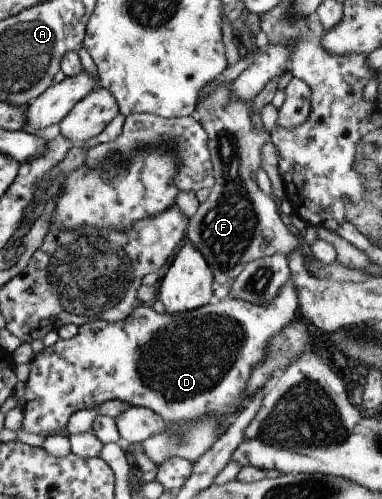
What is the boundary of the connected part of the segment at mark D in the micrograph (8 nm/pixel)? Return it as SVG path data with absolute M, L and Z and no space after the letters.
M292 275L282 285L282 288L278 291L276 297L274 297L269 303L266 304L252 304L248 301L243 301L237 298L226 297L222 300L213 300L205 307L200 307L190 312L178 313L169 315L164 313L160 315L153 310L153 307L145 307L140 304L136 307L136 310L125 320L117 323L111 323L106 321L98 322L86 322L86 324L80 327L80 331L75 337L68 340L62 340L61 338L54 343L51 347L45 347L40 351L40 354L36 354L29 364L29 377L26 383L26 404L22 407L24 410L24 421L22 421L22 431L26 433L32 433L40 436L52 436L56 434L64 434L67 430L67 424L70 417L78 411L90 410L93 408L100 408L100 405L106 403L109 400L119 400L128 403L130 406L141 406L151 411L154 411L157 415L160 415L166 422L170 421L176 424L182 424L183 422L190 422L195 420L202 420L213 416L216 420L236 420L239 412L243 408L245 400L249 393L247 388L249 380L251 379L252 371L254 367L258 366L267 355L267 344L279 333L282 332L288 323L292 322L298 315L299 309L299 296L296 290Z

